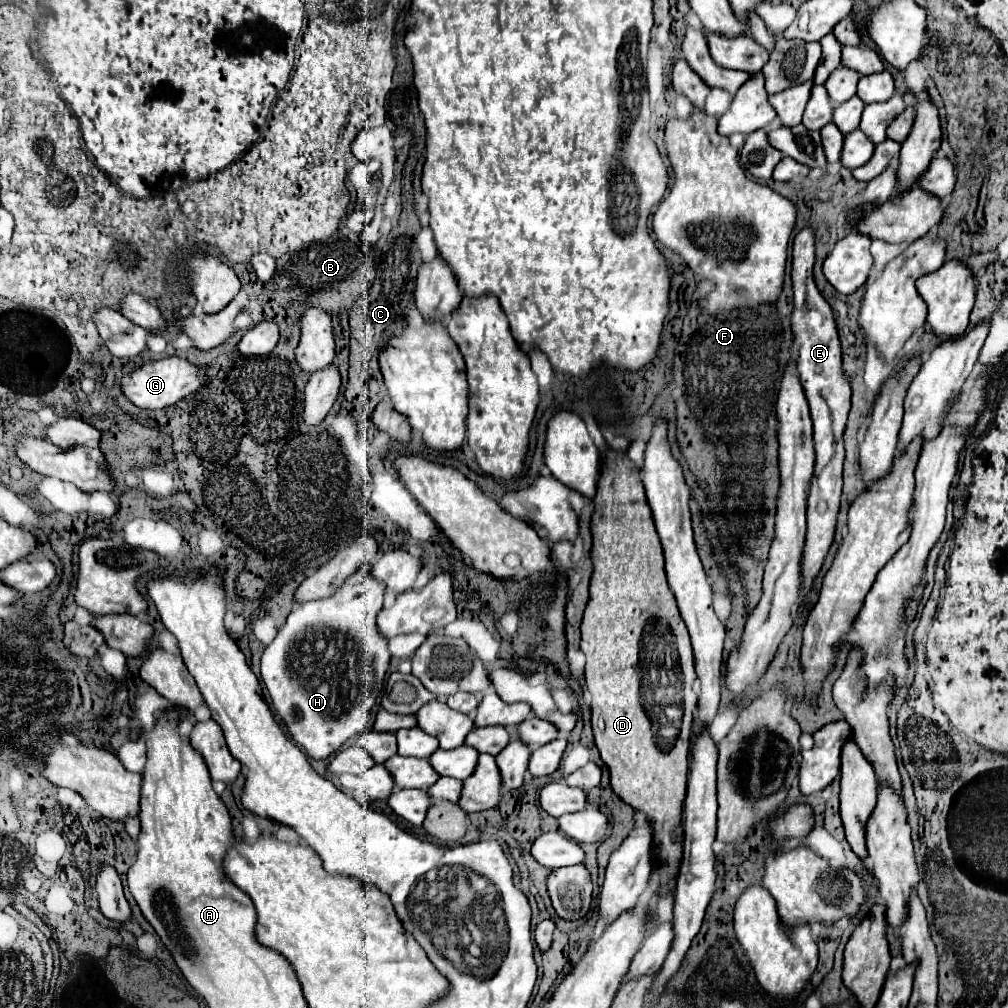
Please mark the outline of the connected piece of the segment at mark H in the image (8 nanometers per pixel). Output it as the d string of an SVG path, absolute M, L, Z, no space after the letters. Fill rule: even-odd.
M362 565L360 571L350 575L332 597L308 601L296 607L276 639L262 653L262 681L268 687L272 705L292 741L314 759L326 759L346 739L364 729L390 665L386 639L378 635L376 627L376 615L382 609L384 583L374 583L374 579L370 579L370 567L372 565Z

